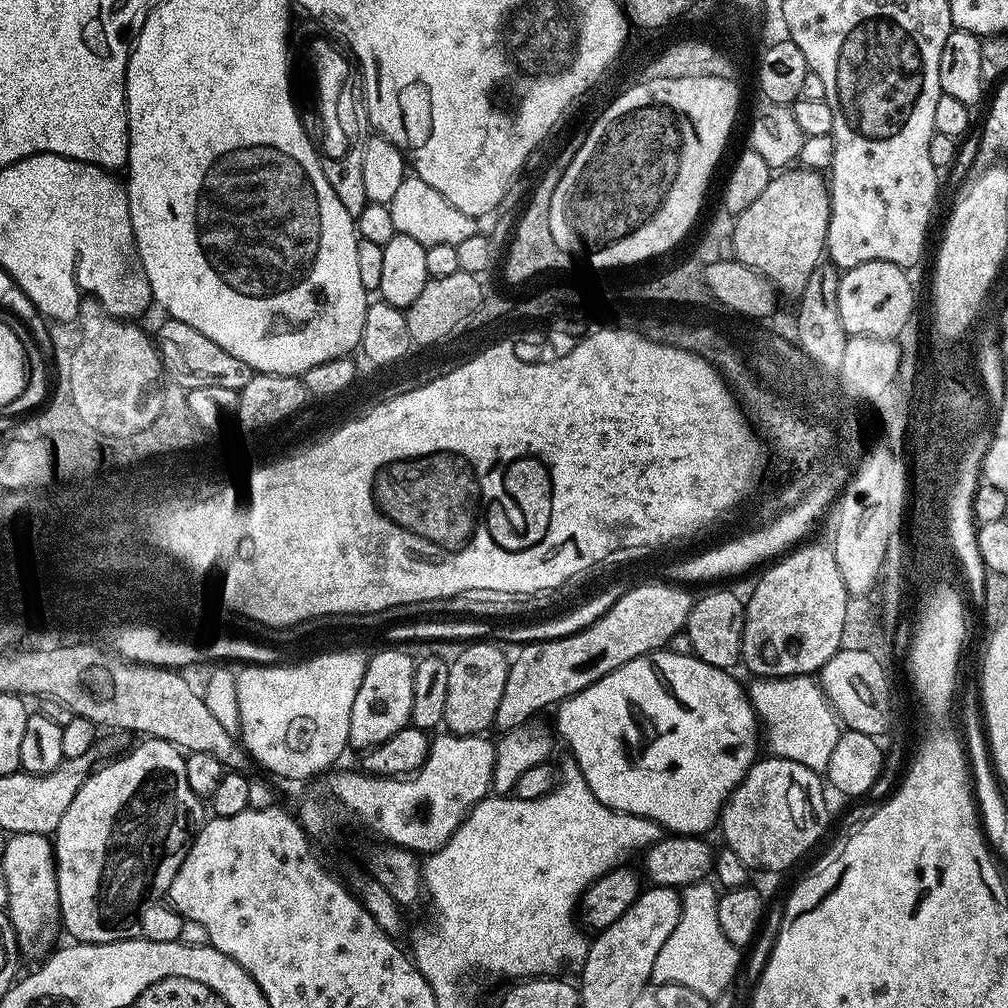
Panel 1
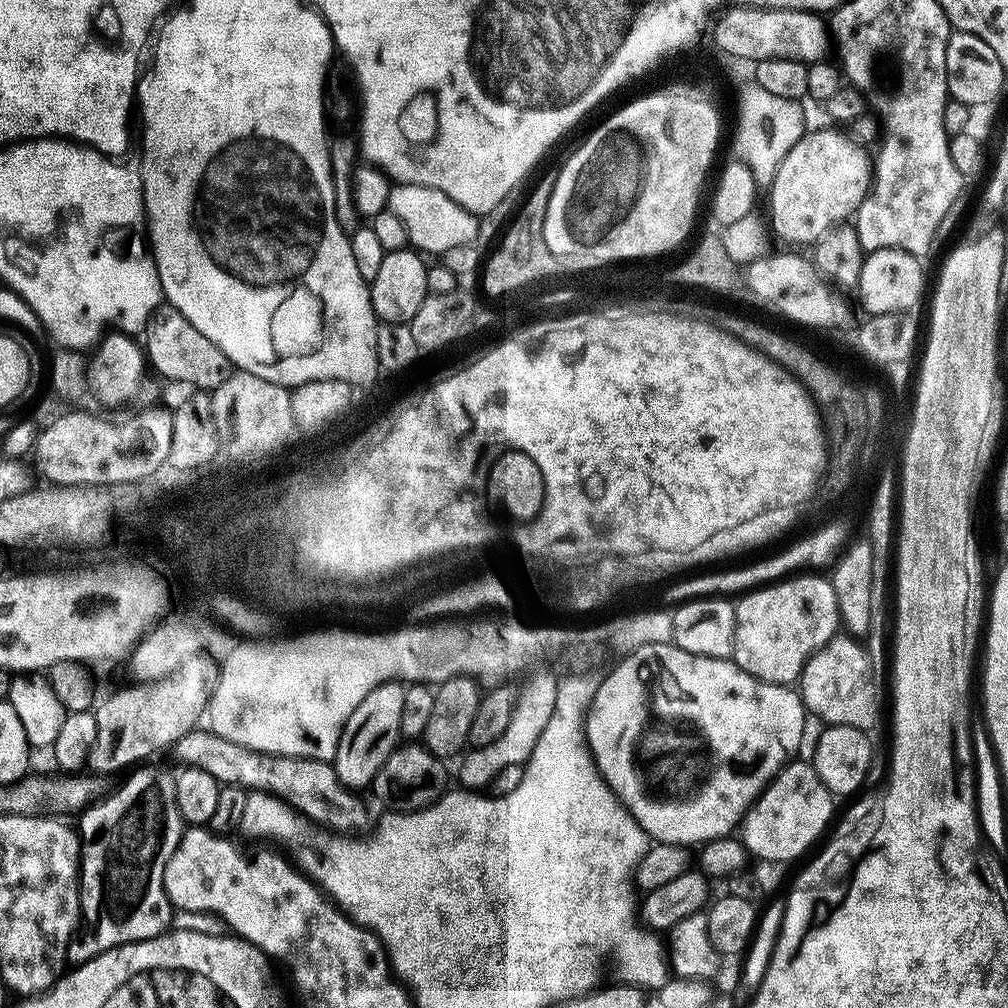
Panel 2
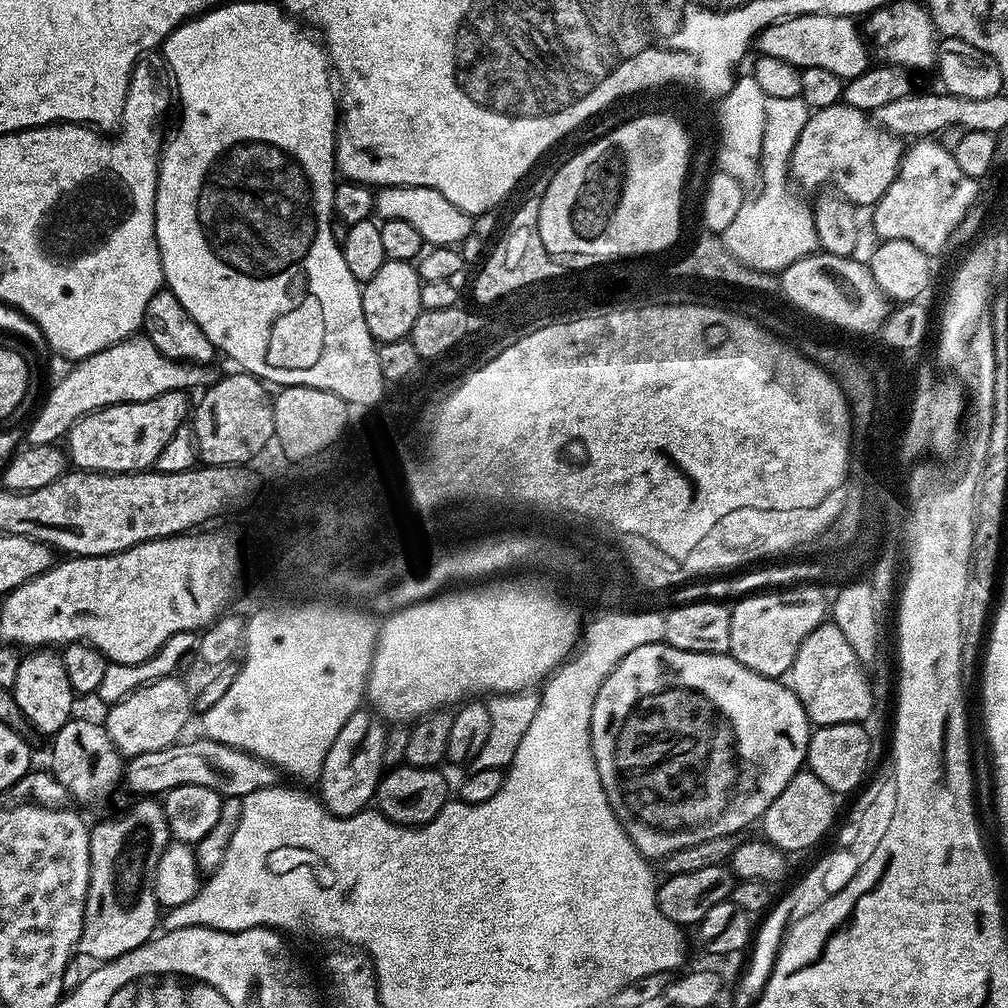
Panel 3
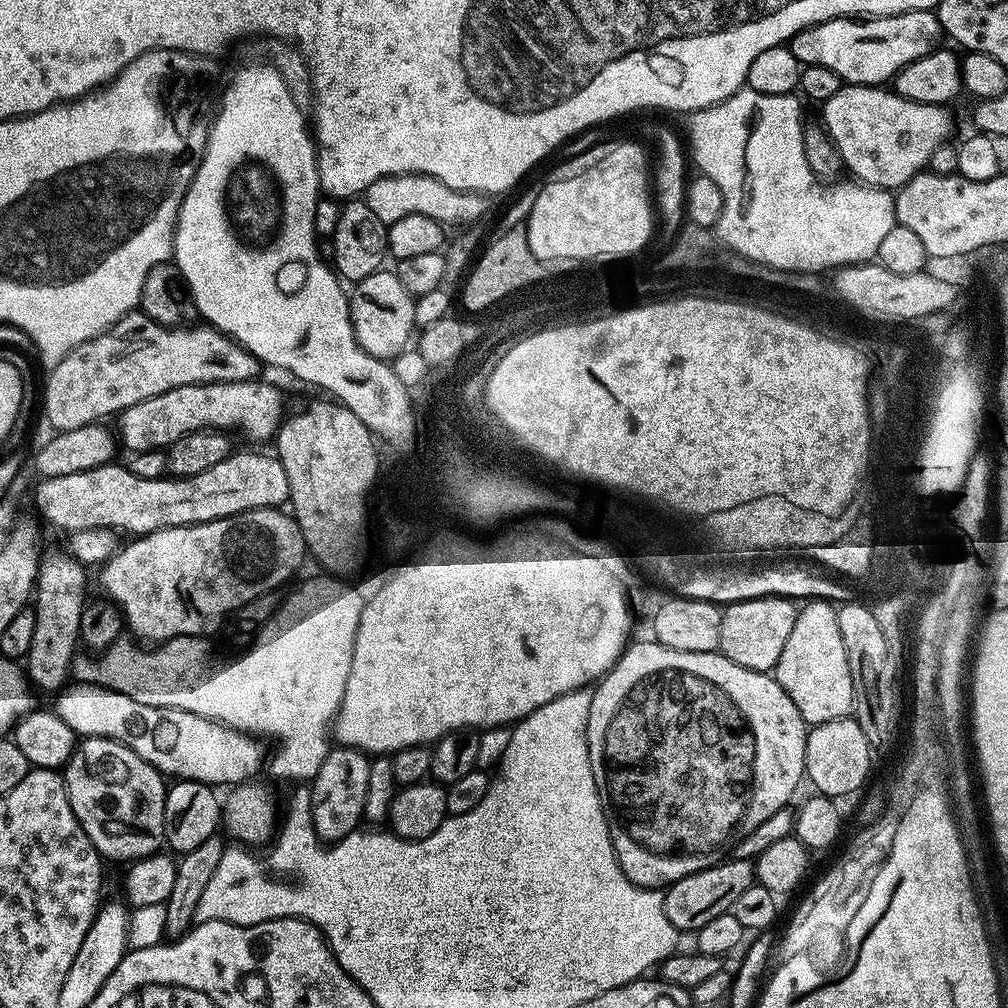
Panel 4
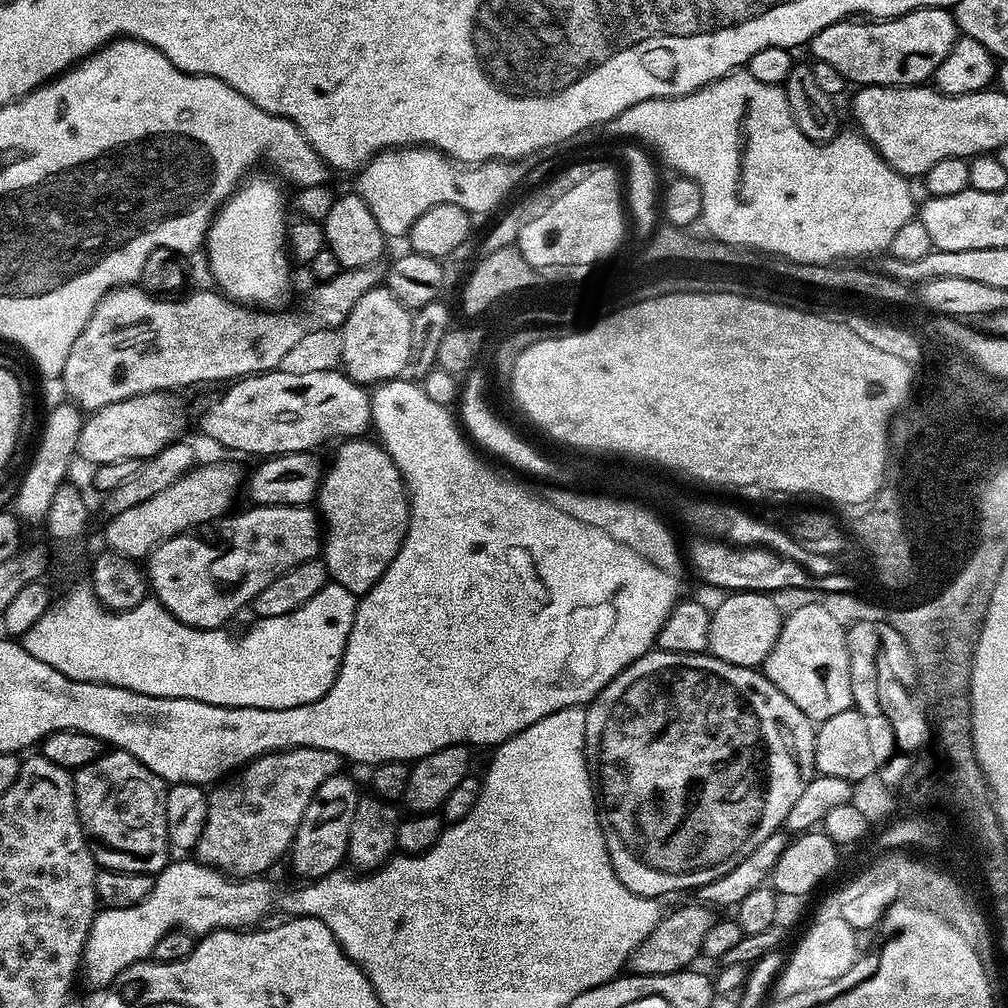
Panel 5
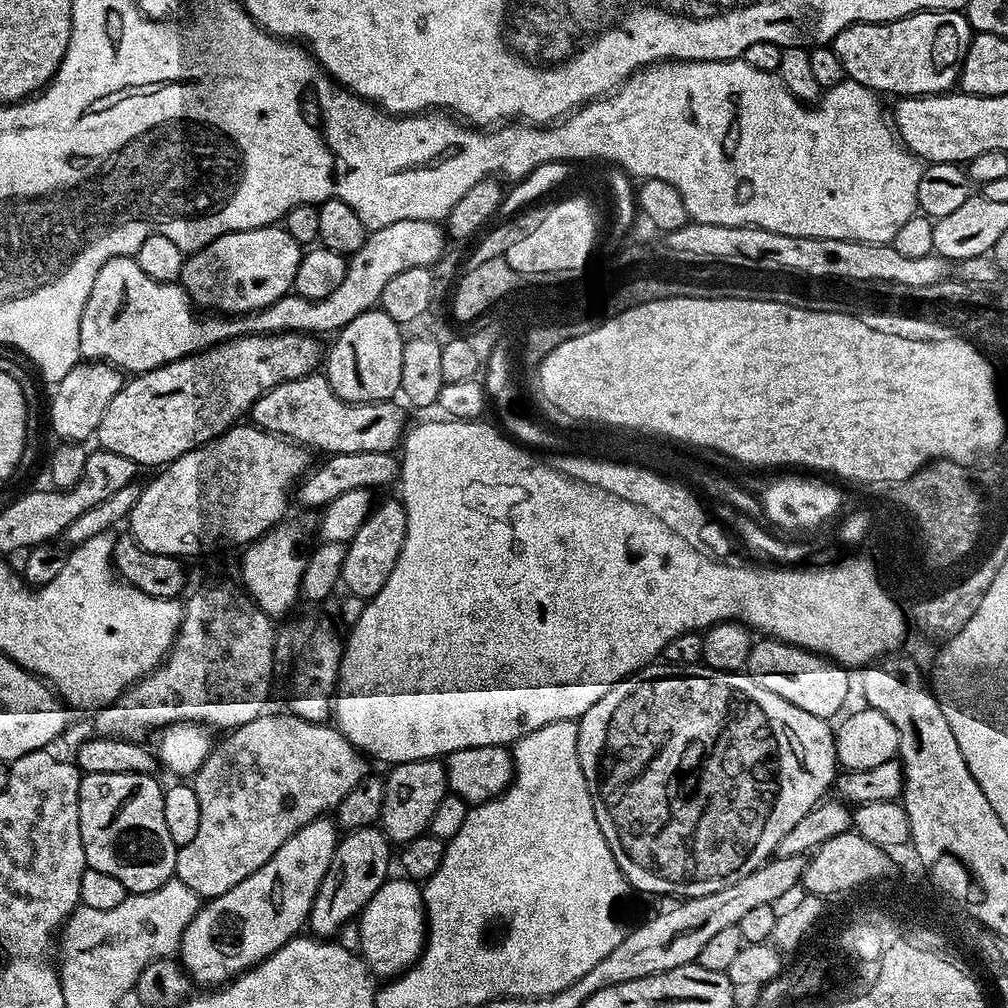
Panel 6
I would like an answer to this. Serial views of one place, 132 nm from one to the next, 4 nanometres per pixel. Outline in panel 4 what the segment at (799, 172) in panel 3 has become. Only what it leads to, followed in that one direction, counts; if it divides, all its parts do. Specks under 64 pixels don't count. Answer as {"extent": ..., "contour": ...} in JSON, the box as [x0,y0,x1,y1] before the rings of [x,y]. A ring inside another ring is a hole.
{"extent":[822,83,952,190],"contour":[[[845,83],[834,94],[834,98],[823,101],[824,120],[822,127],[833,140],[841,155],[843,167],[861,184],[872,188],[898,190],[906,182],[914,179],[919,172],[925,171],[931,162],[931,154],[938,146],[949,143],[952,132],[952,116],[943,104],[923,104],[910,102],[884,86],[858,85]]]}

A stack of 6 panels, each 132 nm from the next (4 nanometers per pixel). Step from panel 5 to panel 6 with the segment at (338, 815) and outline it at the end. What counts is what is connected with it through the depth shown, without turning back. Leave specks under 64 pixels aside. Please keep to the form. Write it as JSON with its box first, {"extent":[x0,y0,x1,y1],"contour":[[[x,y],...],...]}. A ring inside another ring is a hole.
{"extent":[178,815,338,986],"contour":[[[327,815],[319,816],[314,822],[302,826],[302,830],[286,838],[286,842],[278,846],[274,858],[270,858],[266,866],[254,870],[250,878],[242,878],[242,882],[234,886],[234,890],[226,890],[226,894],[218,894],[201,903],[190,926],[186,926],[182,934],[178,949],[180,967],[184,969],[193,985],[223,986],[253,968],[254,965],[261,964],[283,944],[301,935],[302,929],[307,925],[314,898],[318,894],[318,886],[322,886],[322,878],[326,870],[330,870],[337,839],[338,825],[335,819]]]}

